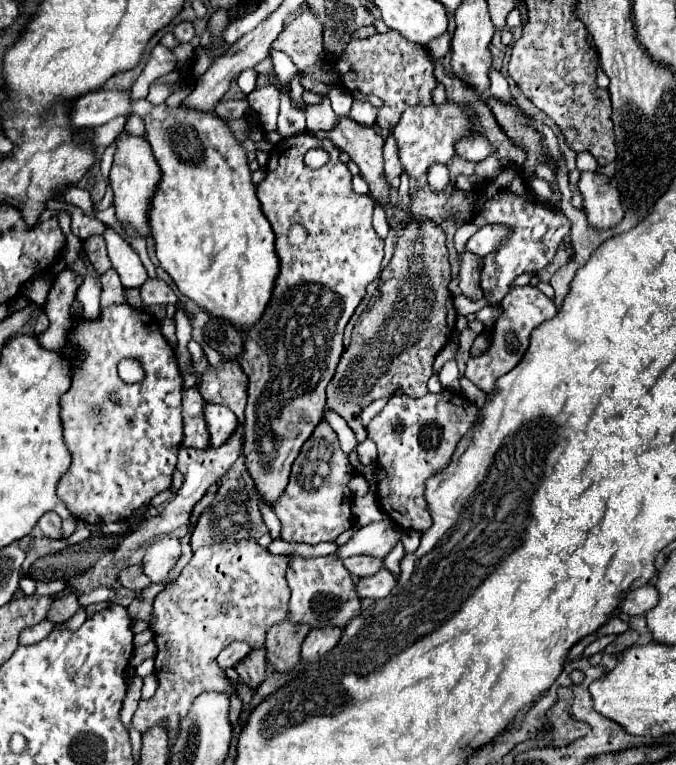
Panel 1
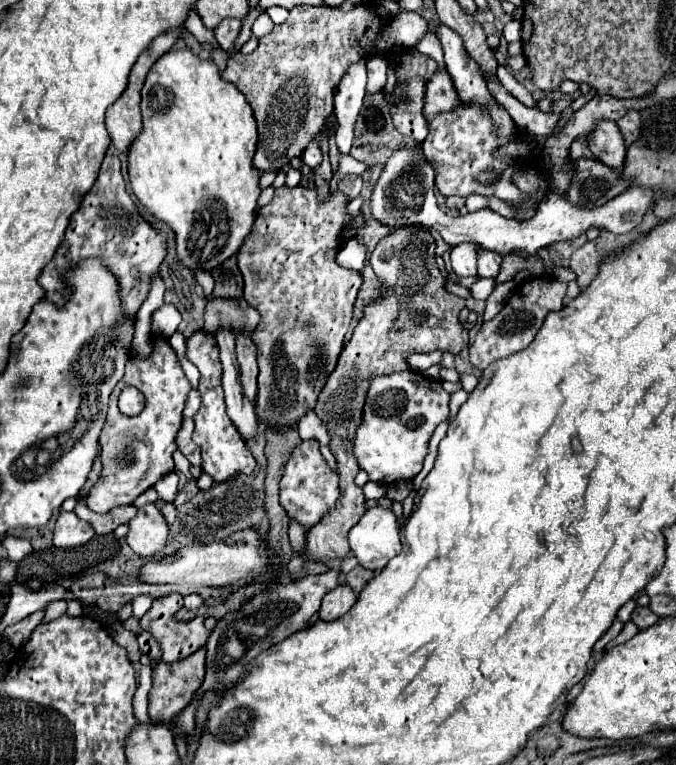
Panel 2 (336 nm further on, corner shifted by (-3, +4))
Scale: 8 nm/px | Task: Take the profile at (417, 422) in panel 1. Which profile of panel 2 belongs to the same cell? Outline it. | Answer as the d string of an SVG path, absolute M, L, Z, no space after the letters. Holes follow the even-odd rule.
M414 370L376 376L370 382L362 422L354 436L354 456L370 480L394 484L410 480L422 470L436 426L448 420L448 400L450 394L442 388L440 380Z

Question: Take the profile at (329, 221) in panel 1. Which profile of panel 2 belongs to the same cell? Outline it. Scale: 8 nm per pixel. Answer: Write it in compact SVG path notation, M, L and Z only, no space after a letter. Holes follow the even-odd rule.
M276 188L274 200L260 210L250 236L240 248L238 266L244 276L244 298L260 312L258 328L252 334L258 346L260 366L256 414L264 418L268 426L292 426L306 410L316 406L318 394L322 392L330 372L336 368L338 356L344 348L344 334L350 326L352 306L360 290L360 272L338 266L334 258L342 248L344 232L360 232L364 228L362 212L352 220L346 206L348 200L340 190L330 194L326 204L320 204L316 188Z

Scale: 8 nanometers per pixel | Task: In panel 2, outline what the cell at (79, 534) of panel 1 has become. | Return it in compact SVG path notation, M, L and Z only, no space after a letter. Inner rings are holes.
M60 512L54 528L54 546L56 548L74 548L86 544L94 536L94 528L80 520L74 512Z

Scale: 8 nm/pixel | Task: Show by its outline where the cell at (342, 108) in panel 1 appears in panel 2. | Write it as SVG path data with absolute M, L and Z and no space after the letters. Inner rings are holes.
M354 64L350 72L342 78L338 92L334 96L334 112L338 116L338 130L336 130L336 146L342 154L348 154L352 148L352 136L354 136L354 122L362 108L362 100L366 94L366 66Z

